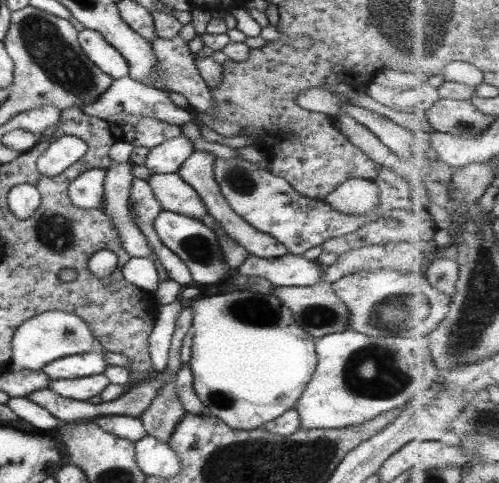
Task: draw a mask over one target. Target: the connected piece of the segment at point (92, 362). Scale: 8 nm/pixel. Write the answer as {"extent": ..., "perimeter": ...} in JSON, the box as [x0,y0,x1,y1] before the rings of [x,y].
{"extent":[42,349,107,380],"perimeter":[[[103,349],[78,355],[68,355],[54,359],[42,367],[43,373],[52,380],[77,379],[103,373],[107,367],[106,360],[102,356]]]}

